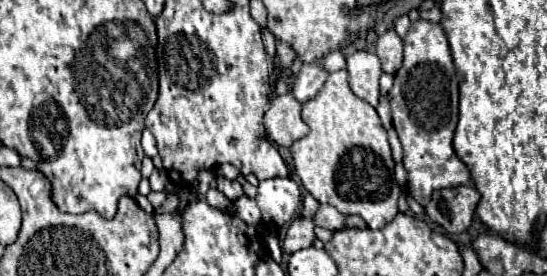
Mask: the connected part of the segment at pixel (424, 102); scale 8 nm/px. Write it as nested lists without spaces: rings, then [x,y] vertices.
[[[417,19],[411,23],[409,33],[403,39],[405,45],[405,55],[403,55],[403,65],[395,73],[395,83],[389,91],[389,103],[393,111],[393,125],[399,133],[401,145],[403,145],[403,165],[409,173],[409,193],[417,203],[423,207],[431,199],[431,193],[441,187],[455,187],[455,185],[469,185],[469,171],[463,165],[463,161],[455,155],[453,151],[453,131],[457,127],[457,117],[459,117],[459,79],[455,73],[453,57],[449,51],[447,35],[439,23],[429,23],[423,19]]]

